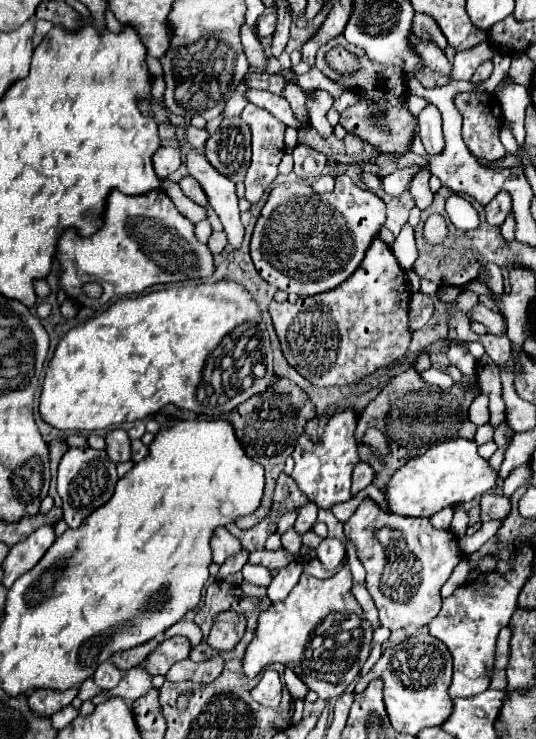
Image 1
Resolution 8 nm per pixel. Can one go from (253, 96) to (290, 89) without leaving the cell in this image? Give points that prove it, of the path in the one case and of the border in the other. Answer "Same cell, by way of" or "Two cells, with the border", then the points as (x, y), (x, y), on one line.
Two cells, with the border (283, 96), (289, 101), (293, 114), (300, 121), (304, 121), (304, 123), (308, 124)

